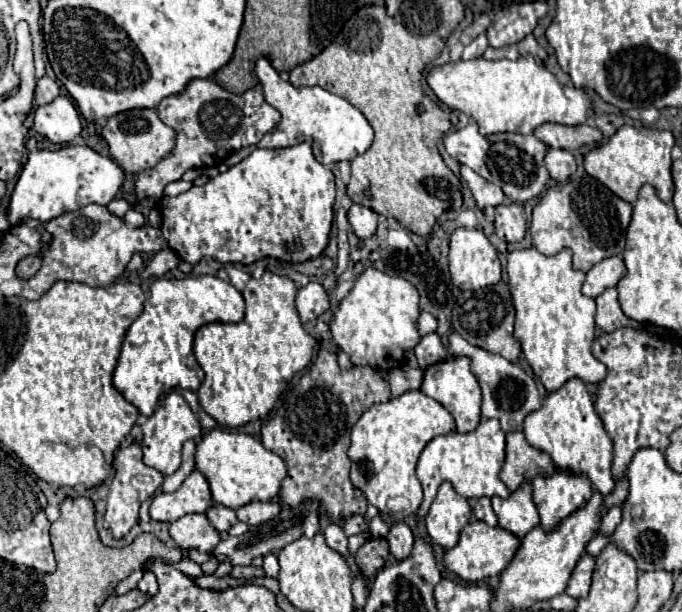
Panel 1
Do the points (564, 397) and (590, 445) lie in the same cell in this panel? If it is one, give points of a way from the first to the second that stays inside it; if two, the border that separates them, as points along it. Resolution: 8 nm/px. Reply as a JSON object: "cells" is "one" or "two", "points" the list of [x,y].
{"cells":"one","points":[[578,432],[583,440]]}

